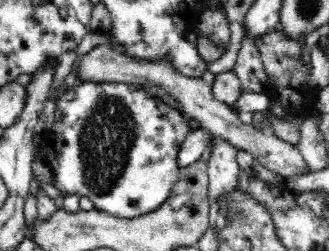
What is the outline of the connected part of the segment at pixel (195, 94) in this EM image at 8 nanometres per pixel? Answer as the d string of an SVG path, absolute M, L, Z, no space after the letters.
M100 44L80 57L76 71L78 71L78 83L80 81L121 81L122 83L145 83L146 85L162 87L171 97L177 100L181 106L181 113L186 114L188 118L194 118L211 135L224 138L237 150L251 153L258 162L280 178L308 173L306 162L304 162L298 146L285 142L274 134L264 134L254 126L242 123L238 118L238 113L230 105L218 101L214 97L211 84L202 78L185 78L180 75L178 70L174 70L170 66L170 62L160 62L159 64L158 62L138 62L134 58L112 50L110 45Z

